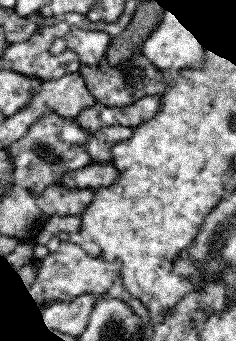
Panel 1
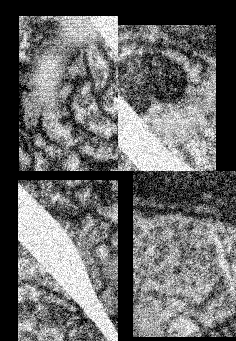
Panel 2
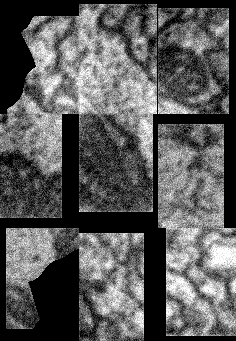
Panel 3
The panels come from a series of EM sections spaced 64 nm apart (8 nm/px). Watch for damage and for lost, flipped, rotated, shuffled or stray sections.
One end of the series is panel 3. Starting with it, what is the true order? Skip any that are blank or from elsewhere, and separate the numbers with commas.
3, 2, 1

